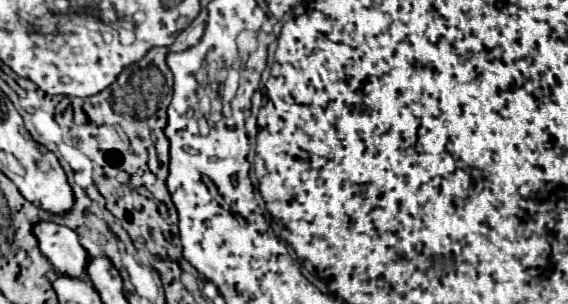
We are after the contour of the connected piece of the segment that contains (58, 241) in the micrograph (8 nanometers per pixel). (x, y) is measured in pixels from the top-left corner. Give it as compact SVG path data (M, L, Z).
M35 222L31 232L39 242L39 250L57 272L69 276L81 276L85 272L87 250L79 244L71 228L53 222Z

